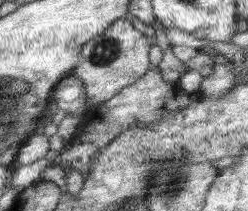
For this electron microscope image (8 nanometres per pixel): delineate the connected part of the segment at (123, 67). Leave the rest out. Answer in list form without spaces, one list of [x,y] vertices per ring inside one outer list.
[[[116,19],[101,35],[81,48],[76,66],[67,77],[75,76],[83,81],[91,105],[103,103],[111,99],[112,95],[118,94],[123,87],[135,83],[153,67],[147,55],[150,47],[149,39],[133,28],[127,19]]]

